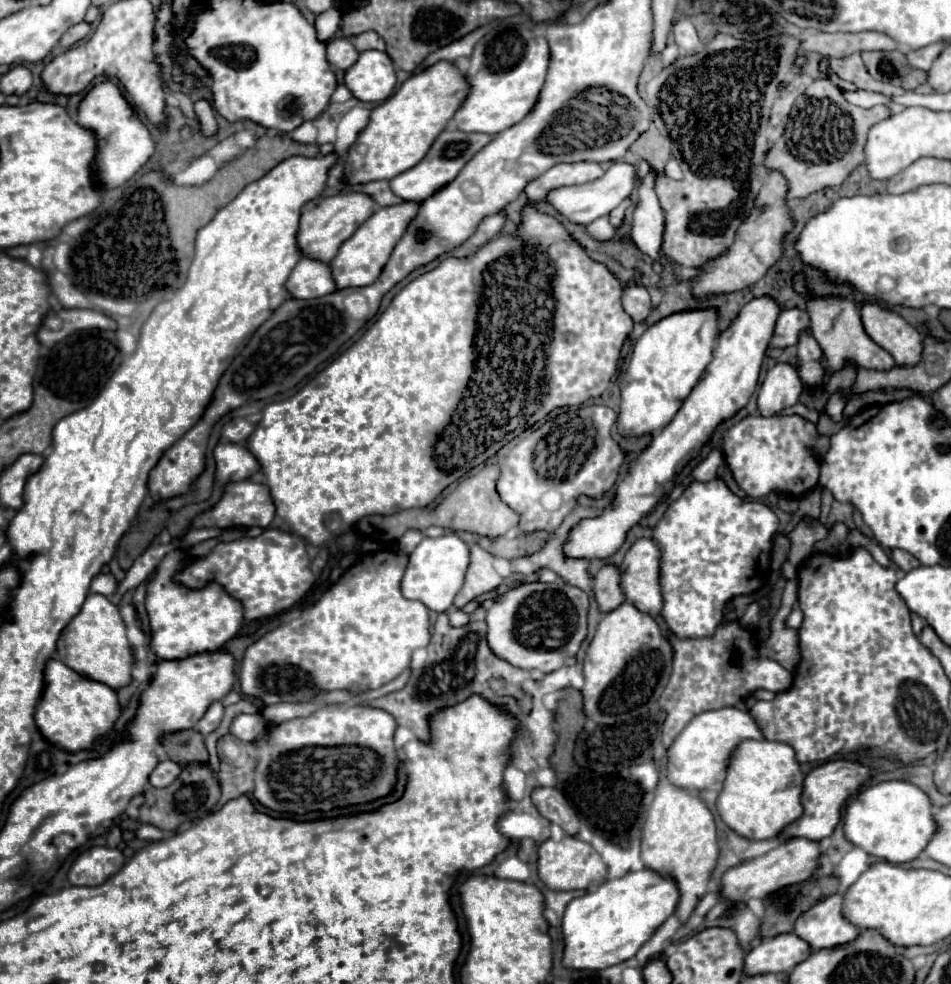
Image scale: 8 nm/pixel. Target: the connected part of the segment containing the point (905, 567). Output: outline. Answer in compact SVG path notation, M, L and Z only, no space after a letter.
M892 549L890 559L892 559L892 561L896 563L896 567L902 569L902 571L910 571L912 567L920 567L920 561L918 561L914 555L910 555L908 551L902 551L902 549Z

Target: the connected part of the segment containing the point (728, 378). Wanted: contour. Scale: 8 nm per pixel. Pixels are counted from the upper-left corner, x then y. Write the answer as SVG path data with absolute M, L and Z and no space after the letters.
M770 297L752 299L742 307L736 321L732 321L732 325L718 337L712 361L708 363L692 393L684 399L674 419L658 435L652 435L650 445L628 465L624 479L616 487L614 501L602 511L602 515L592 519L580 519L570 529L562 545L564 557L606 559L614 555L622 547L628 531L638 525L640 519L648 515L664 495L672 491L678 473L688 465L688 461L700 455L700 449L712 439L716 427L722 421L734 417L742 407L746 407L758 383L760 365L772 339L776 315L780 315L780 307Z

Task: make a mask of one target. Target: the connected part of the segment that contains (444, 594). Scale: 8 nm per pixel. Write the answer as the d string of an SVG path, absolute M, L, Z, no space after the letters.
M454 531L434 539L426 537L414 549L414 553L410 553L410 563L402 579L402 595L408 599L422 601L432 611L444 613L452 607L452 601L464 583L468 563L470 563L470 547Z

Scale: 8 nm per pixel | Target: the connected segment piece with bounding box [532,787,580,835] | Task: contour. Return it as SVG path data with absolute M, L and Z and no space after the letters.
M536 787L532 791L532 803L550 823L560 825L568 835L576 835L580 829L580 821L576 811L570 807L566 797L554 787Z

